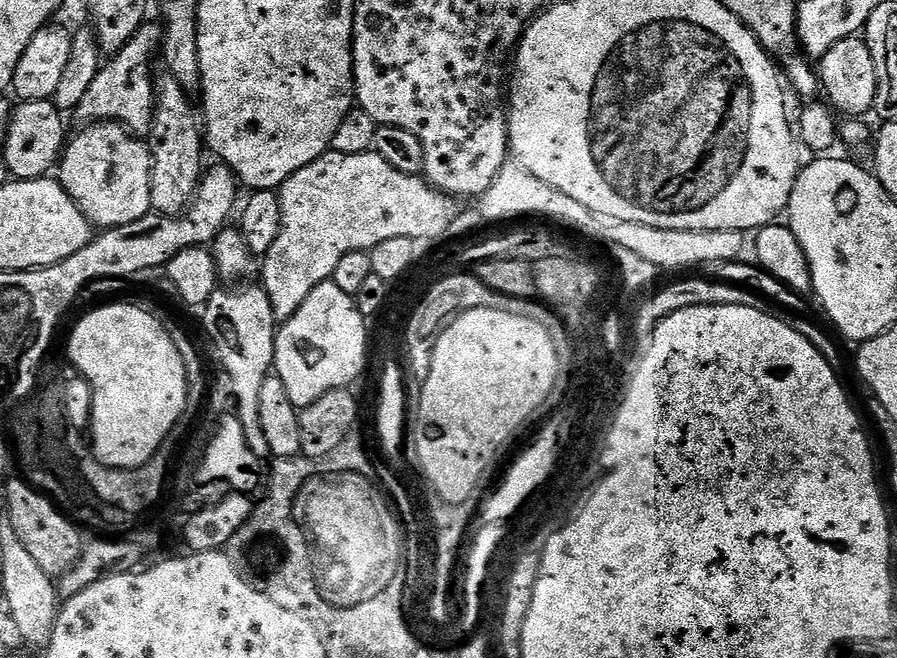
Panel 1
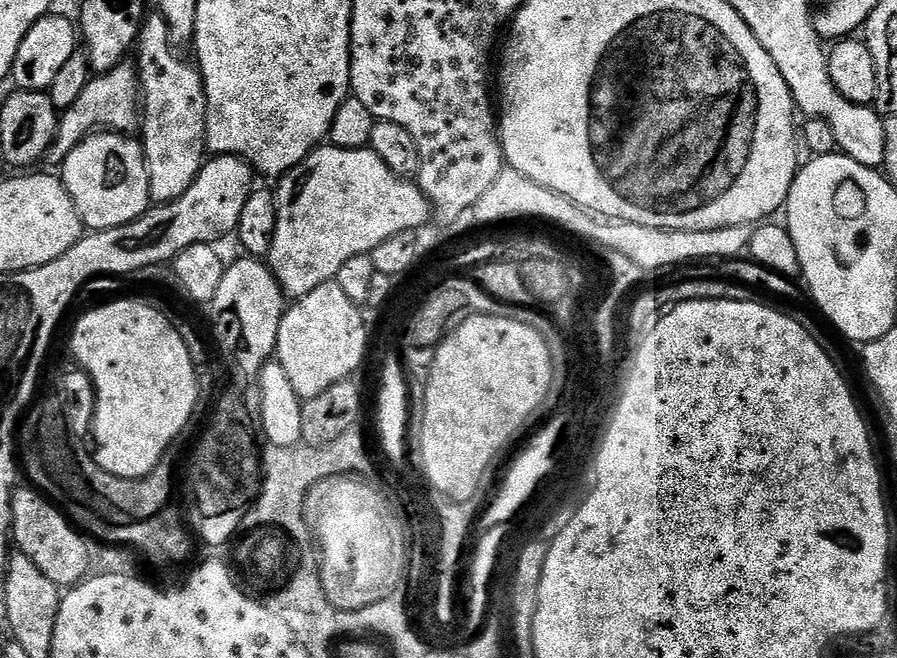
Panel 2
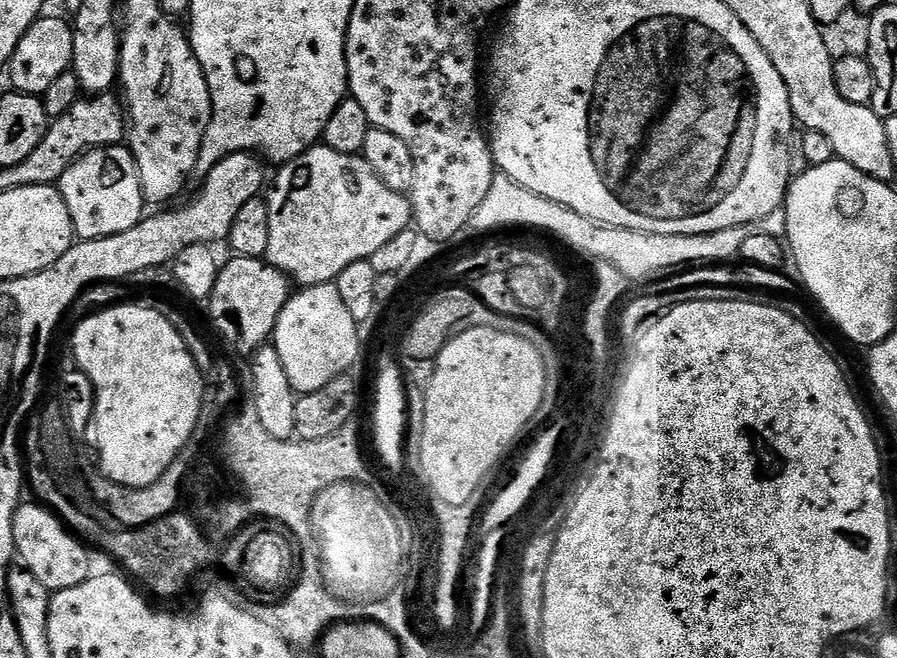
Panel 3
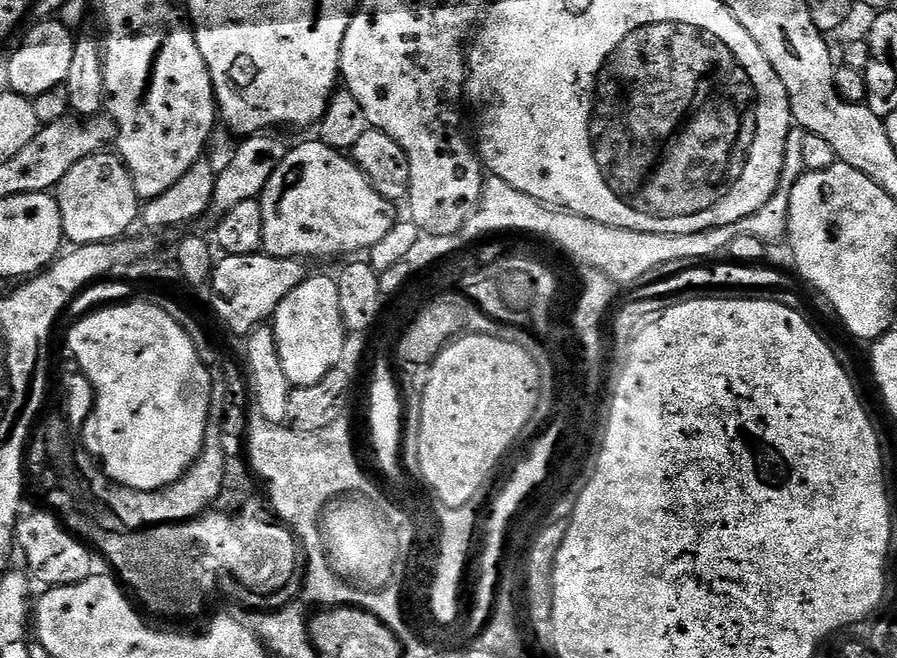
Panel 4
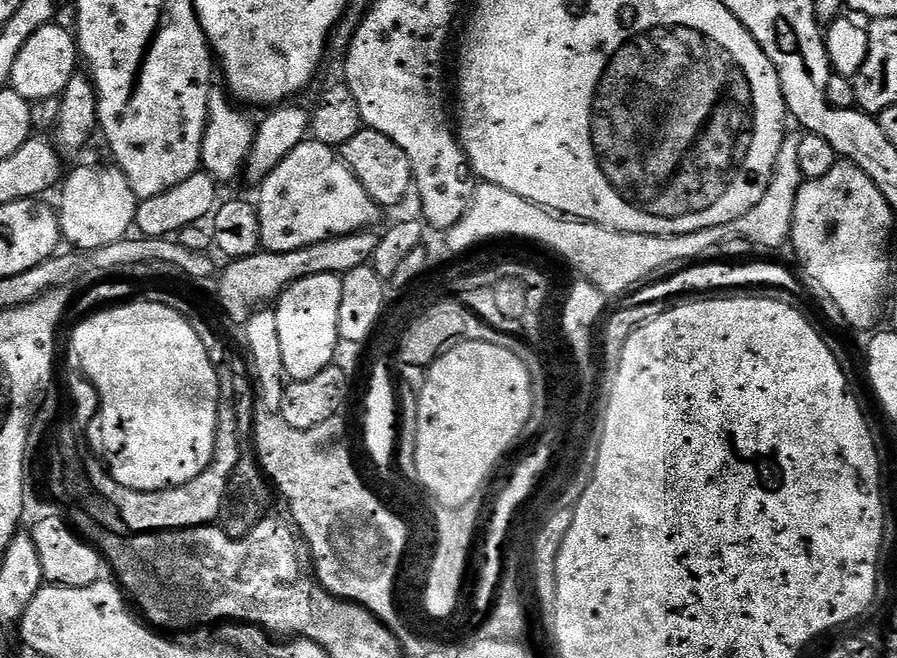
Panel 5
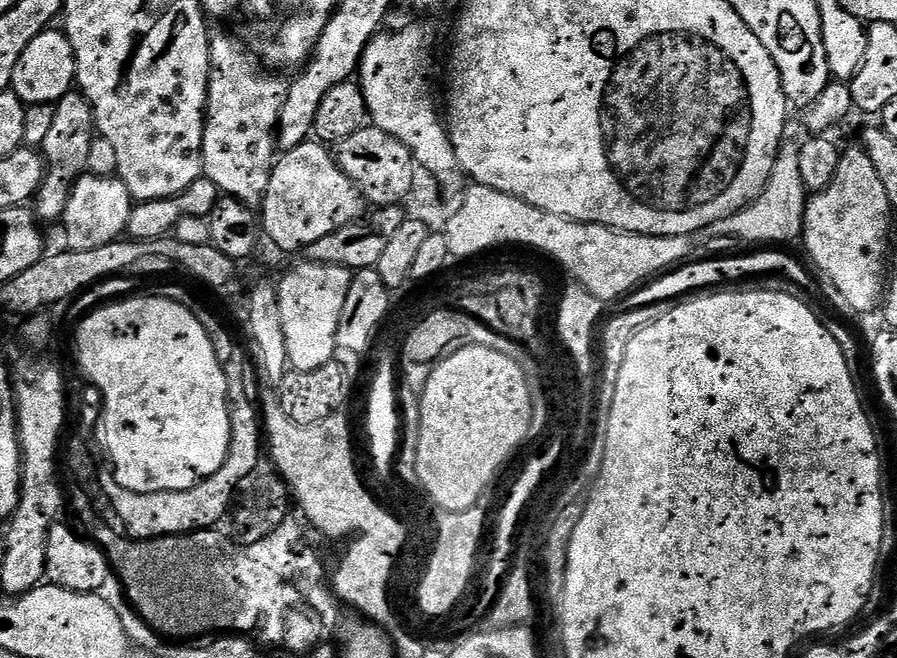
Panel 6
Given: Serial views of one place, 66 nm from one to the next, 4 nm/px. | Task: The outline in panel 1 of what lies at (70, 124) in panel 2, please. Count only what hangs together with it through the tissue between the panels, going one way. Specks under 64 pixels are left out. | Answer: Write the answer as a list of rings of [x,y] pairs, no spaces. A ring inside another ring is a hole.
[[[145,22],[136,31],[134,38],[130,38],[130,42],[126,42],[126,46],[122,46],[122,50],[111,53],[101,63],[94,82],[90,82],[90,90],[86,90],[86,95],[83,96],[82,102],[75,110],[75,119],[84,120],[80,122],[115,122],[123,124],[132,135],[146,138],[152,129],[152,115],[156,109],[156,86],[154,75],[152,76],[152,59],[154,61],[157,59],[161,39],[161,25],[159,23]]]

